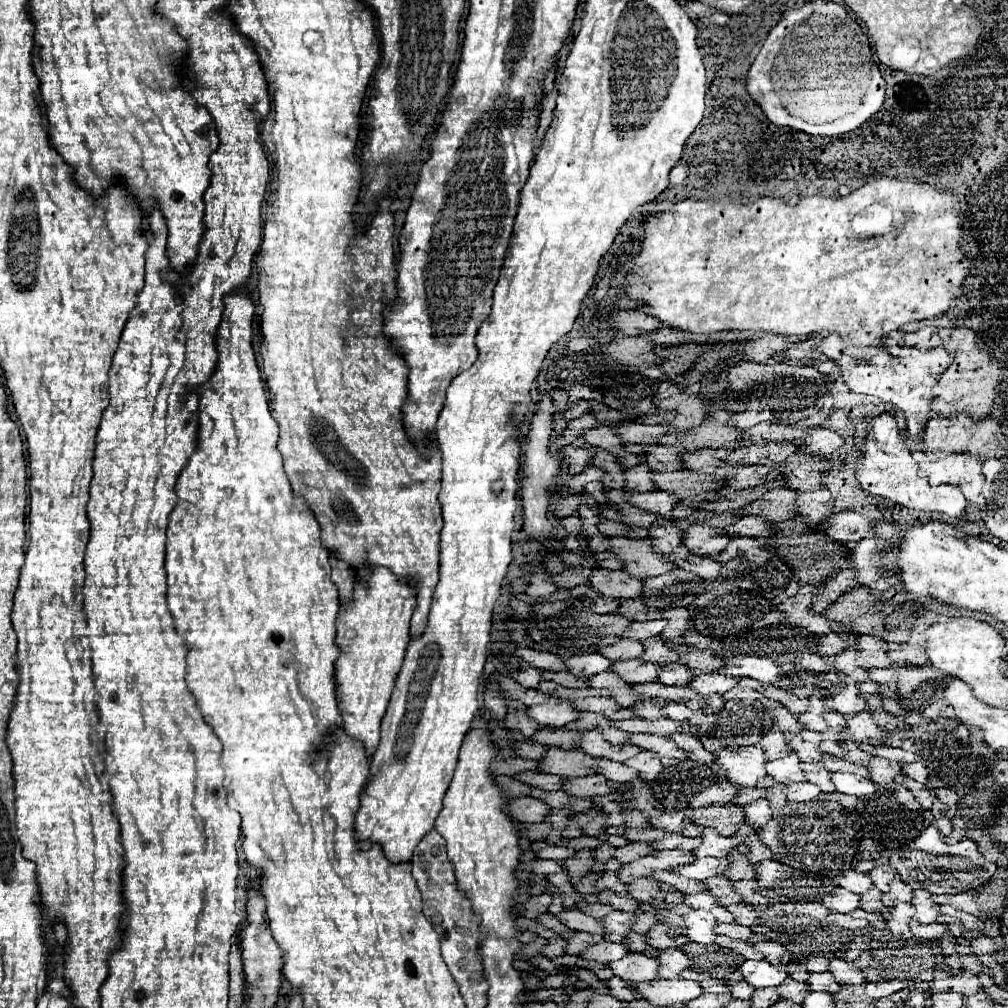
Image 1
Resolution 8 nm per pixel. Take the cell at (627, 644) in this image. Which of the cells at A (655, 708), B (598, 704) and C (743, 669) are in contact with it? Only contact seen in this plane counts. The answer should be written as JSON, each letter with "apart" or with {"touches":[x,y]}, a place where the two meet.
{"A":"apart","B":"apart","C":"apart"}

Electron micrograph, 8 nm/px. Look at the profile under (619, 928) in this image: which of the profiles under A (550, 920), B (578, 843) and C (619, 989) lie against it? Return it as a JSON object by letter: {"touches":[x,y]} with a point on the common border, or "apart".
{"A":"apart","B":"apart","C":"apart"}

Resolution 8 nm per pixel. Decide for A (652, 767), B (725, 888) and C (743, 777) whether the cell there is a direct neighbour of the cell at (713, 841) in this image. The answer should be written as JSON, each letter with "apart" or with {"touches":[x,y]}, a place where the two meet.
{"A":"apart","B":"apart","C":"apart"}

